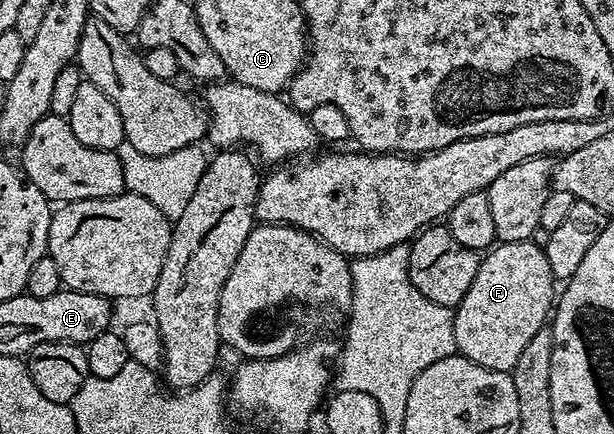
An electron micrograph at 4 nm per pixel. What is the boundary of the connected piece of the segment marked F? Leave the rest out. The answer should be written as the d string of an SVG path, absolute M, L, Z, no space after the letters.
M521 240L491 247L481 257L476 278L472 286L468 286L468 294L464 294L454 312L454 347L461 355L480 366L497 372L510 372L516 366L520 354L524 354L524 346L532 342L551 315L556 300L556 281L548 266L545 247L541 243L534 243Z

